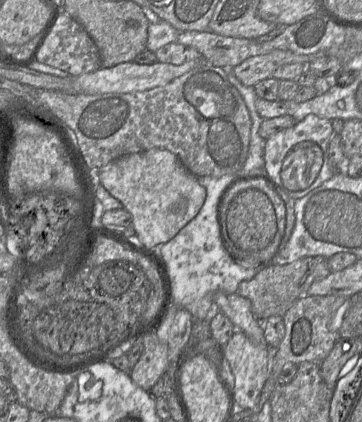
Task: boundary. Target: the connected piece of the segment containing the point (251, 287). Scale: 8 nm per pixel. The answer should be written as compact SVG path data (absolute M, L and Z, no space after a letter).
M322 256L303 257L285 264L268 264L251 279L242 281L237 293L248 299L257 319L264 321L271 316L282 316L300 297L307 294L309 287L330 274L327 258Z

